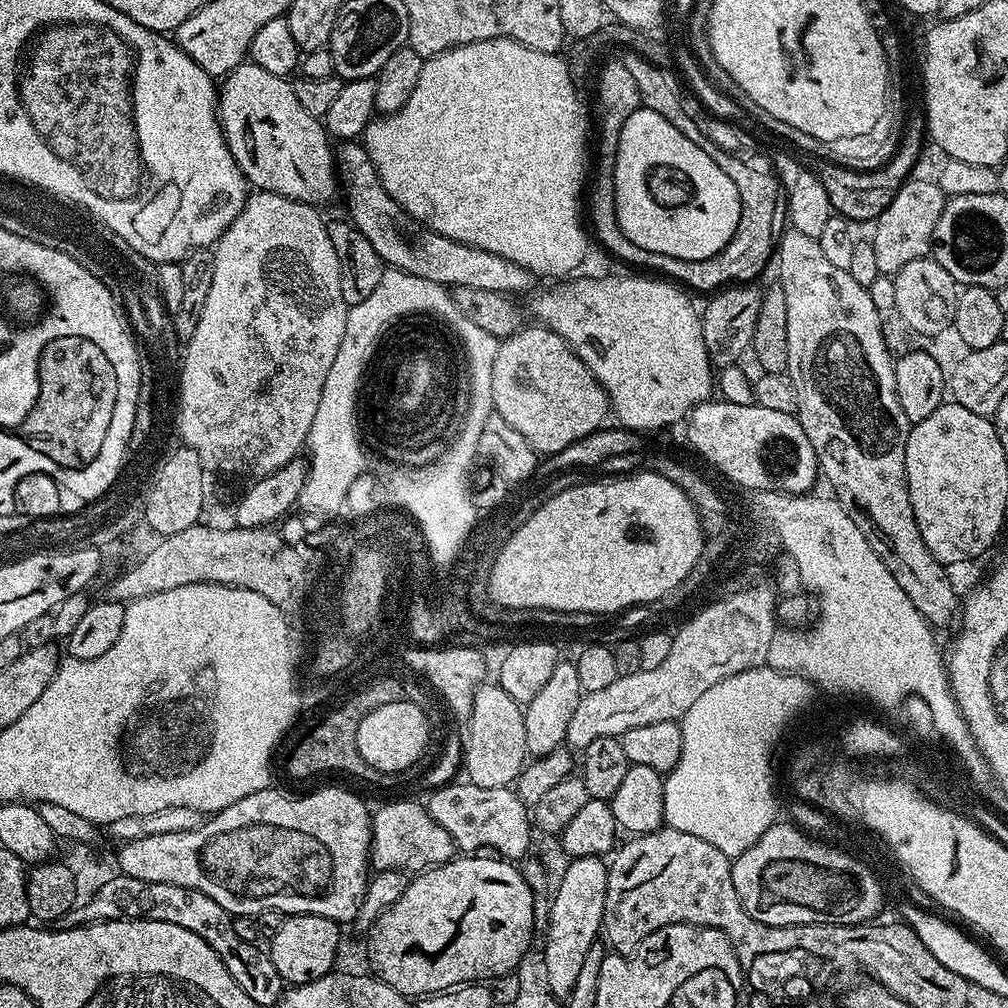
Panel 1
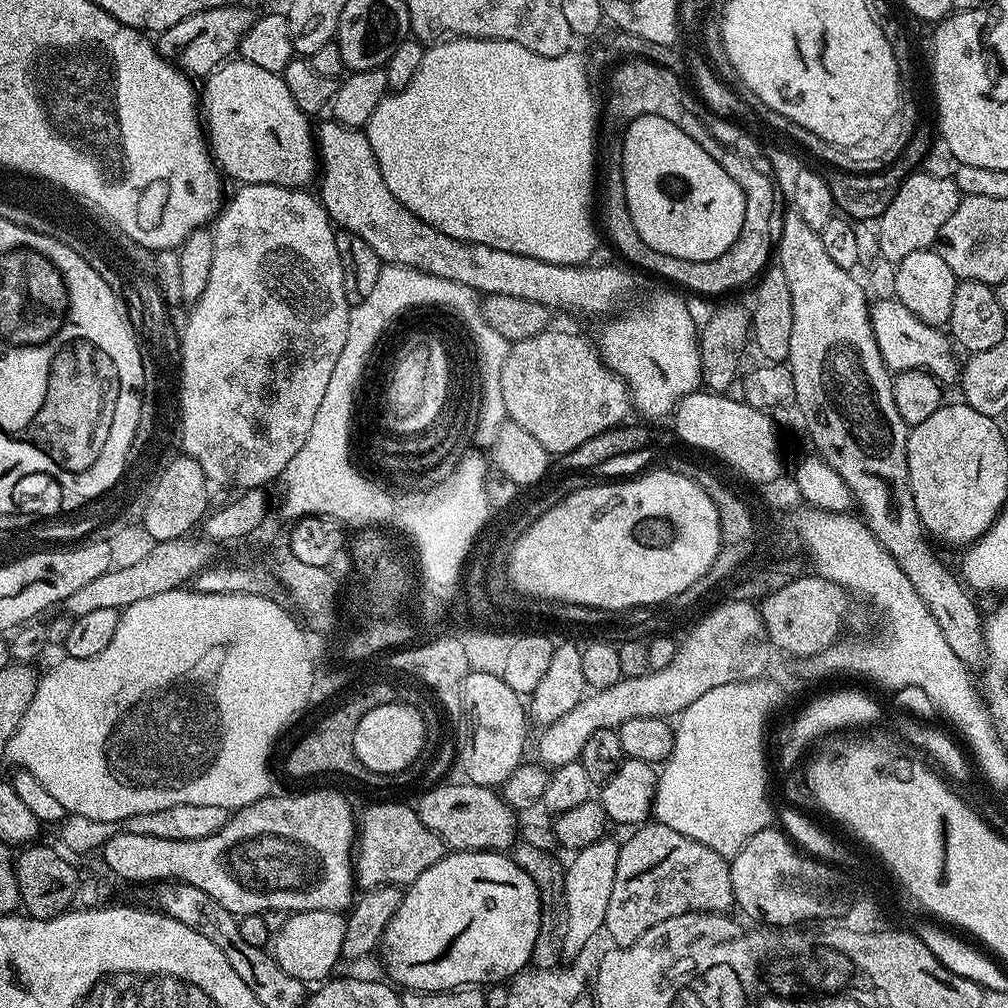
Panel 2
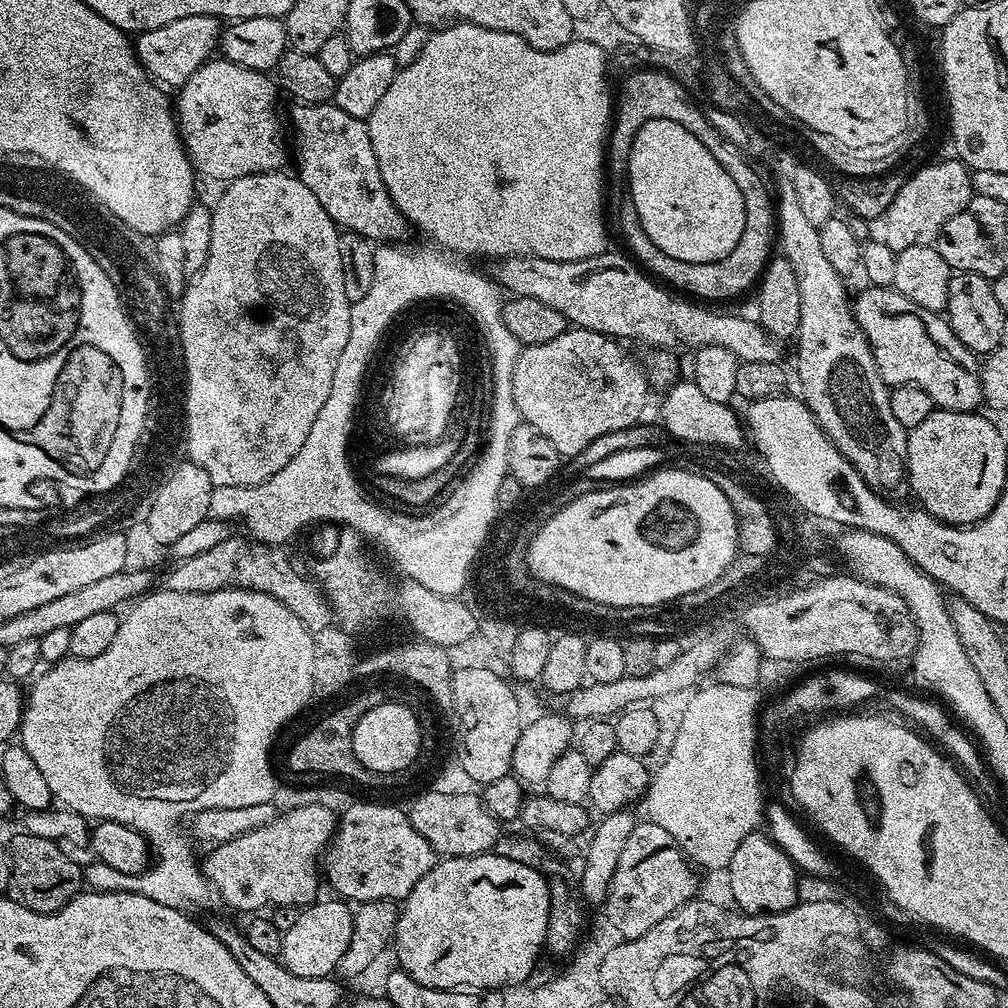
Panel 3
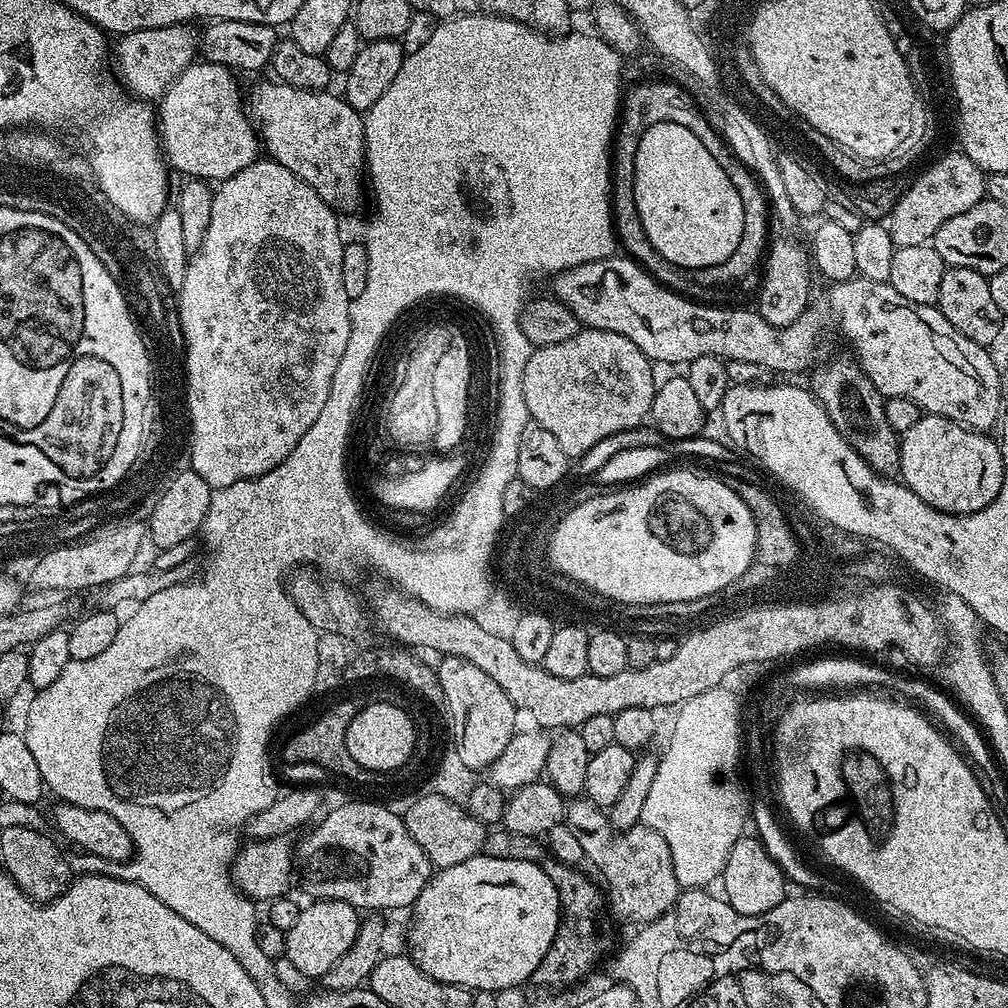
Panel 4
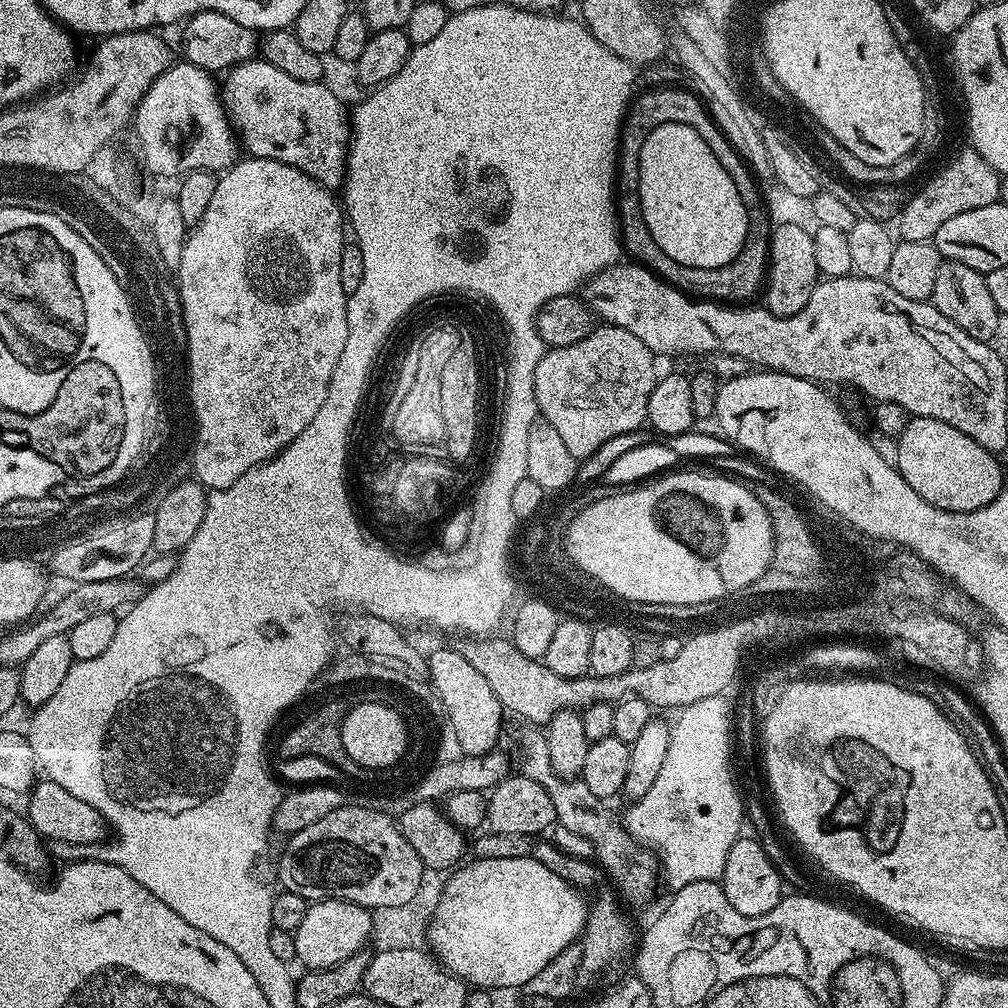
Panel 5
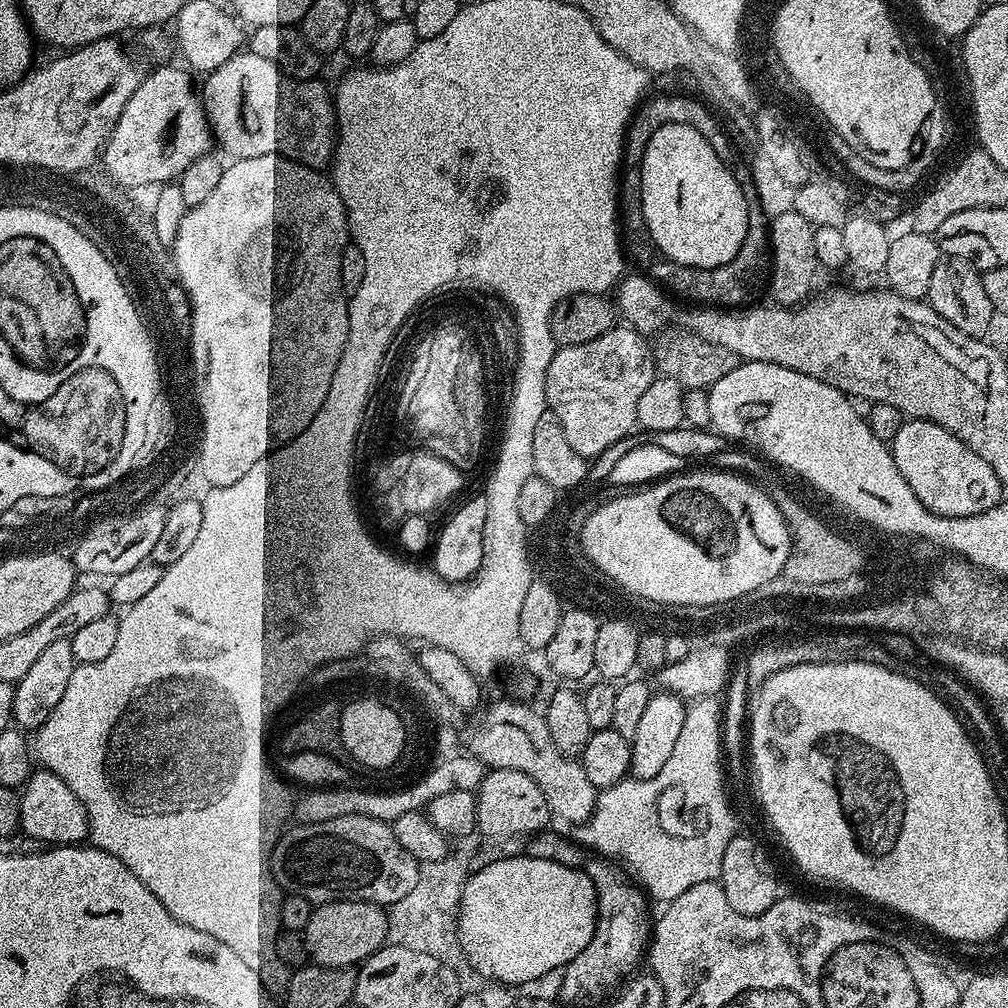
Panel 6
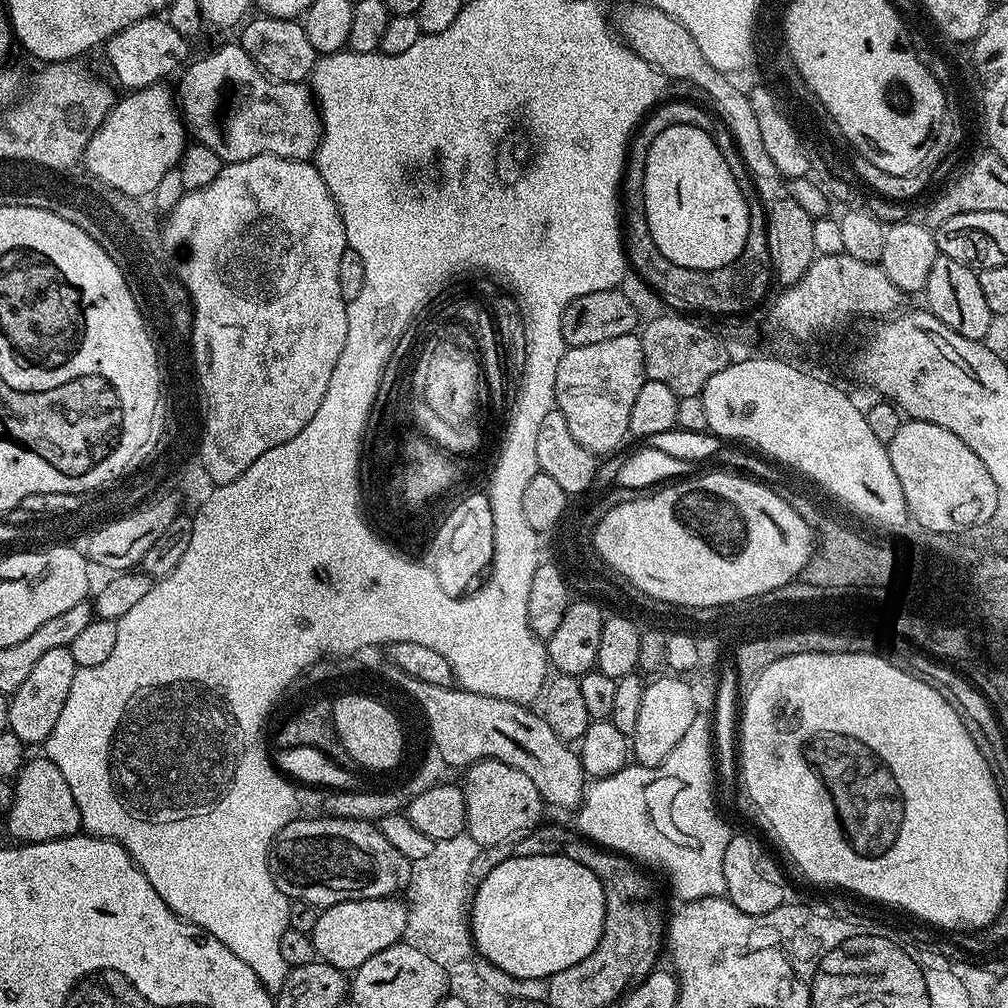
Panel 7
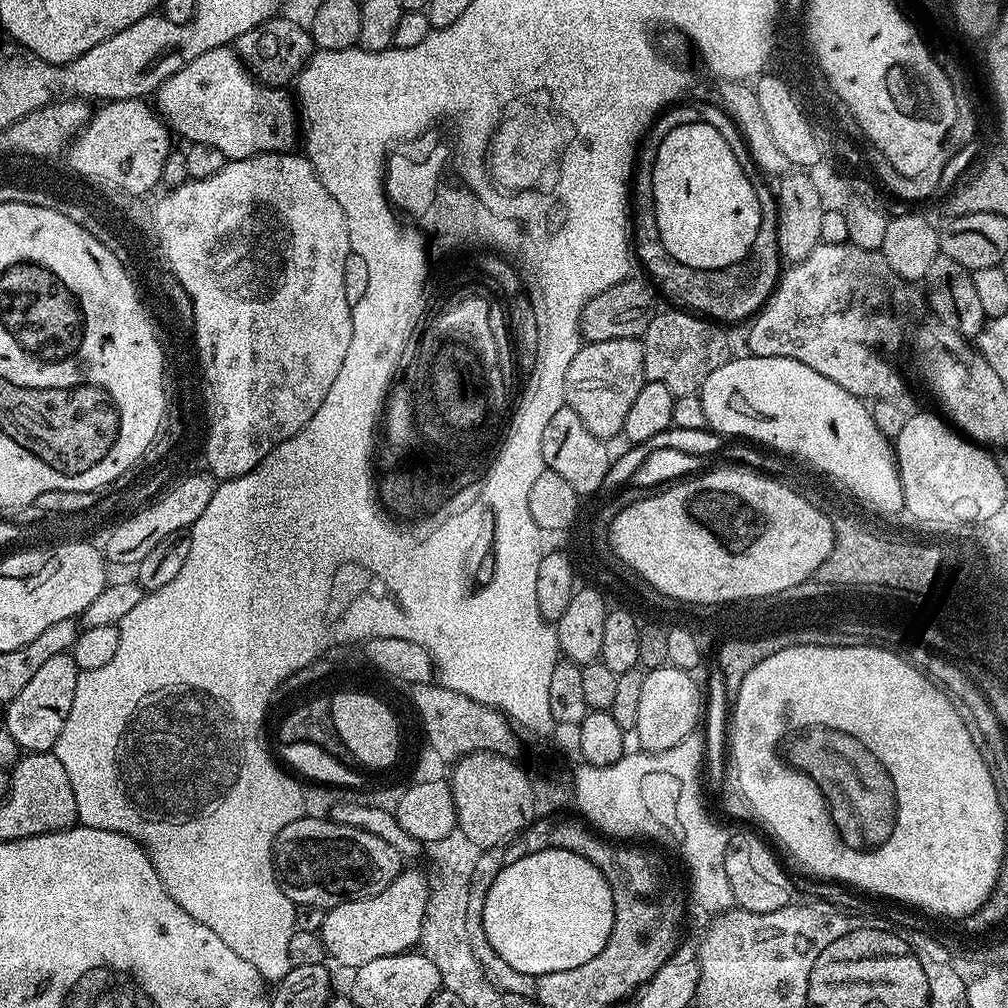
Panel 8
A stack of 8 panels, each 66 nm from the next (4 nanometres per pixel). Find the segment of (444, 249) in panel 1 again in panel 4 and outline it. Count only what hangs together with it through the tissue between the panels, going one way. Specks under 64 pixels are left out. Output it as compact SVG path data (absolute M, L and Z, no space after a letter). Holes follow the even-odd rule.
M267 78L261 84L256 84L252 88L252 97L249 95L246 100L246 107L250 113L250 119L253 125L258 126L258 135L263 151L267 153L271 159L276 160L282 166L286 166L286 170L290 170L290 174L294 174L298 178L302 178L302 182L306 182L306 186L310 186L314 190L314 194L318 194L318 198L322 198L322 202L326 202L326 206L330 206L332 211L337 214L343 212L352 212L360 203L363 202L364 196L366 200L366 165L364 163L364 118L358 111L354 110L354 106L350 106L344 101L343 95L332 93L332 90L323 92L315 92L314 90L298 90L289 84L282 84L275 79ZM613 254L601 260L586 262L582 266L574 266L565 272L555 273L551 280L551 295L568 306L583 327L610 330L614 334L622 334L622 338L630 338L630 342L634 342L634 346L638 346L638 350L645 352L648 359L657 365L687 366L694 358L718 356L725 362L754 362L754 366L766 366L768 373L776 374L804 372L817 363L816 324L811 320L811 315L800 316L798 322L790 326L770 326L770 322L766 322L759 311L752 309L751 312L748 308L715 308L715 303L697 302L681 296L624 254Z

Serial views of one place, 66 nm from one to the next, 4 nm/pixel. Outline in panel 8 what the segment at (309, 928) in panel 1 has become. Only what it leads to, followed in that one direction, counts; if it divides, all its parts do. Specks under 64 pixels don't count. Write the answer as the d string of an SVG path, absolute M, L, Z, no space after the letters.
M404 870L386 886L386 890L382 890L382 894L335 904L325 911L319 930L325 953L347 970L355 970L366 966L366 962L374 962L374 958L415 949L420 943L429 889L428 876Z

